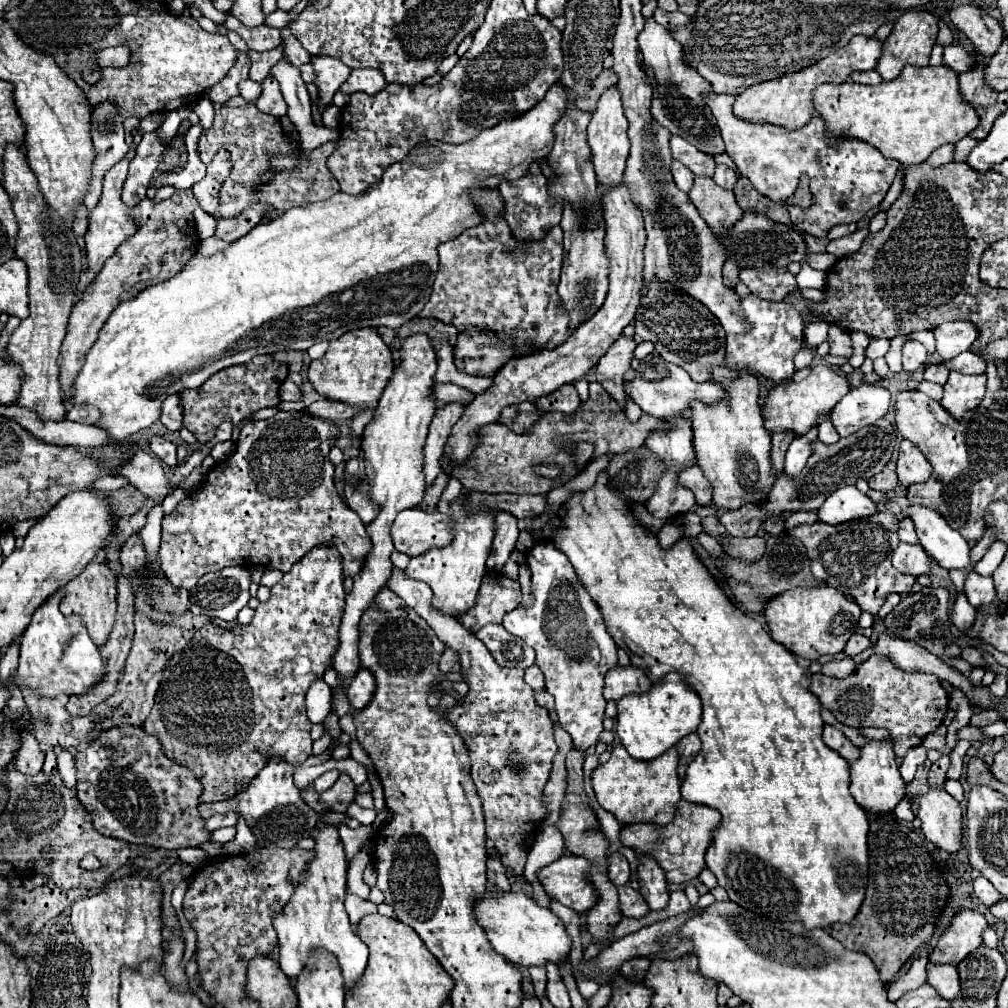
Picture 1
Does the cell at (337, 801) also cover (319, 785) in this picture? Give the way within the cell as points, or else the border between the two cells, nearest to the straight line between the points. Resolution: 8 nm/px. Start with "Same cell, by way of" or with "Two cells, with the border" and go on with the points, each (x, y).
Two cells, with the border (319, 795), (322, 794), (322, 792), (328, 790), (328, 788), (331, 788), (336, 783), (336, 780), (339, 778), (340, 771)

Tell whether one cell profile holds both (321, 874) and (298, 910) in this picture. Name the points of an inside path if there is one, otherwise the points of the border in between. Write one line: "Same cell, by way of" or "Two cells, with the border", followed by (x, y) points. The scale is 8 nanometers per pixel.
Same cell, by way of (298, 908)

